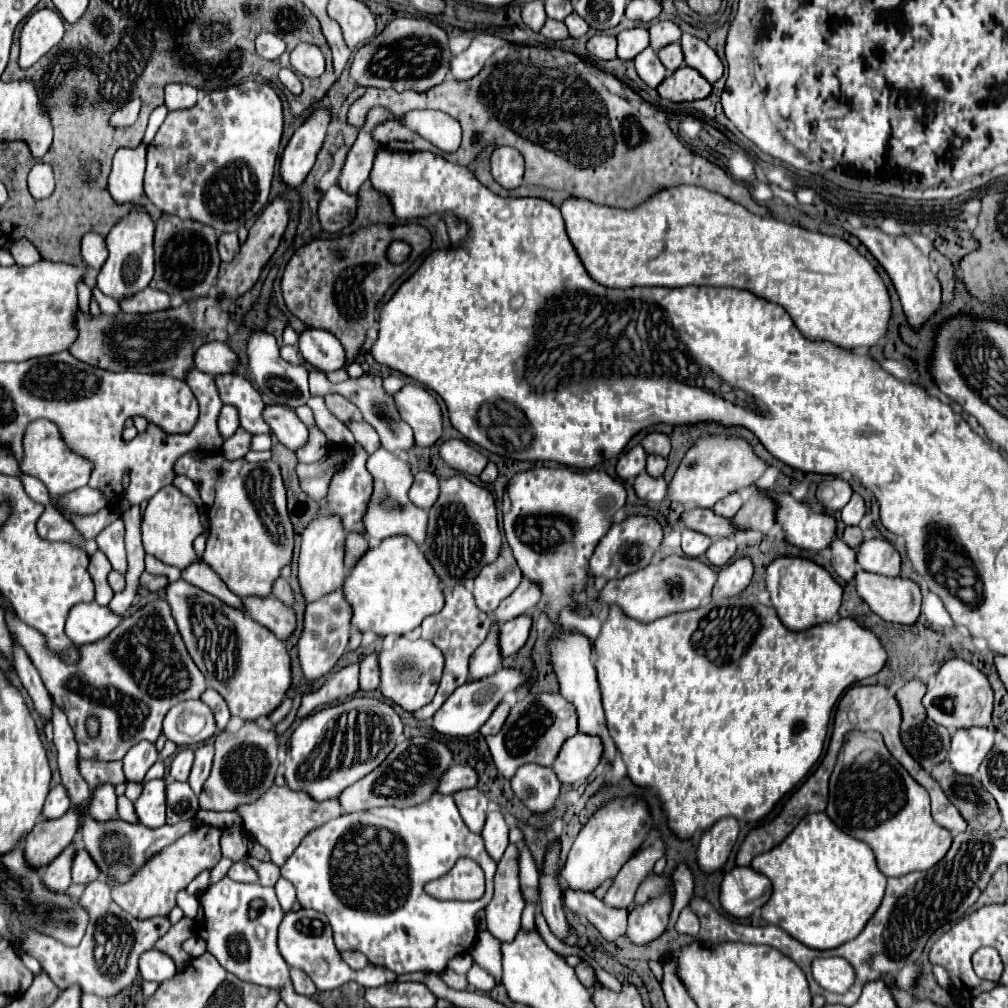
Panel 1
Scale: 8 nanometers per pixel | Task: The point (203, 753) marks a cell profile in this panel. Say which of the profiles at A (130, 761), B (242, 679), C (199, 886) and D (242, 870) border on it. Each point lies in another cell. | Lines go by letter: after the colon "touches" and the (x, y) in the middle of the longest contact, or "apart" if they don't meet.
A: apart
B: apart
C: apart
D: apart

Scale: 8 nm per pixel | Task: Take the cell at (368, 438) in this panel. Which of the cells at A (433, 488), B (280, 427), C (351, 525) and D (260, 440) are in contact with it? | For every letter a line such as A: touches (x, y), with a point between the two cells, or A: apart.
A: apart
B: apart
C: touches (363, 448)
D: apart

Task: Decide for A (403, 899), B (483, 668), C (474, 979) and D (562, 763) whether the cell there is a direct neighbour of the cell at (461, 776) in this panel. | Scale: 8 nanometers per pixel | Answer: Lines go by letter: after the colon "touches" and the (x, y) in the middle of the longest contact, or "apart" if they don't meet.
A: touches (445, 794)
B: apart
C: apart
D: apart

